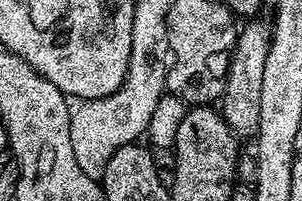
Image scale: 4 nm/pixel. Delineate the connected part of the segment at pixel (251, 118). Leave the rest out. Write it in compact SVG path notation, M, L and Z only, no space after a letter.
M250 19L238 29L238 43L226 76L226 89L220 98L220 112L235 137L253 138L260 123L260 90L264 84L264 59L268 59L272 25L269 20Z

